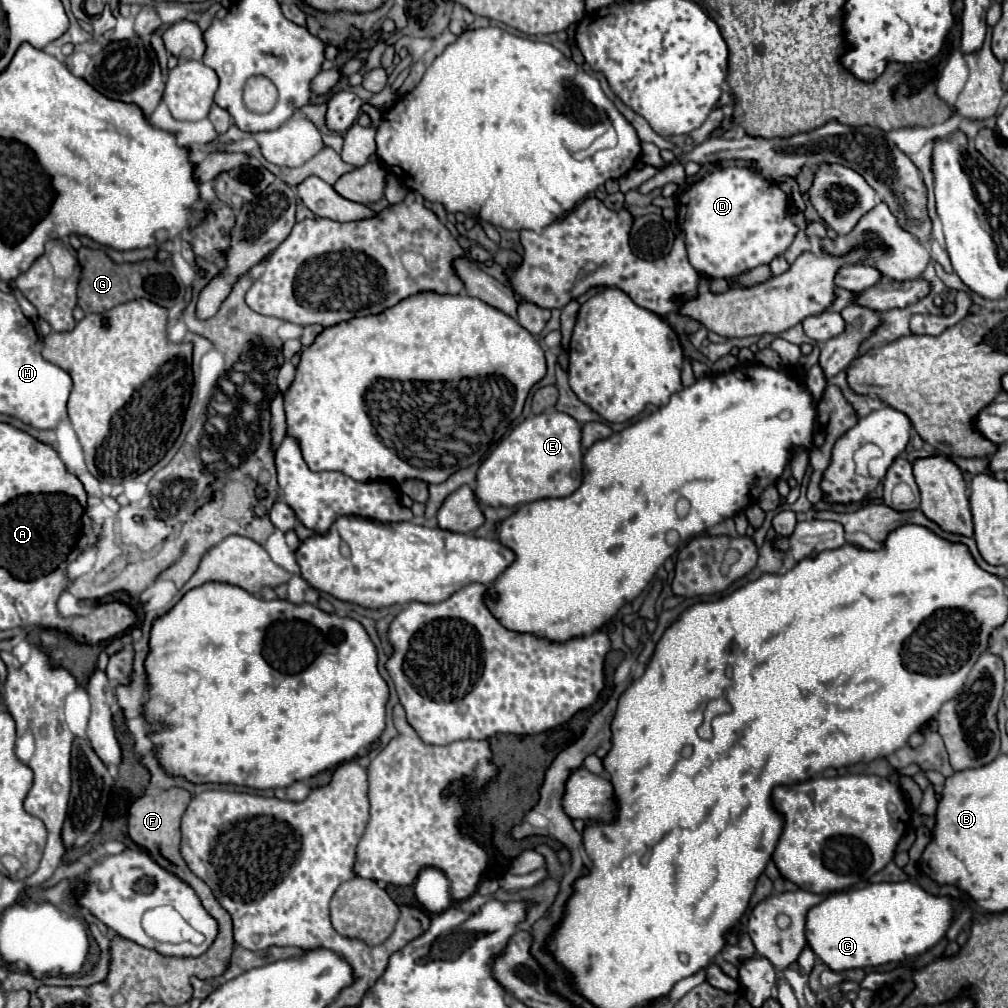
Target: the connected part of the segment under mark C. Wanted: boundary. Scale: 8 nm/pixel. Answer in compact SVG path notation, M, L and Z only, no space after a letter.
M903 880L903 882L881 882L869 884L859 890L839 892L825 898L821 904L813 906L807 914L807 942L813 952L835 972L851 970L851 968L867 968L879 966L887 962L897 962L915 954L923 954L931 946L935 946L953 922L953 900L949 896L933 896L925 892L919 884Z

